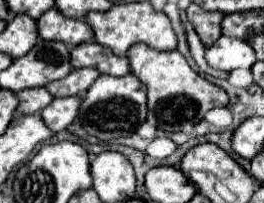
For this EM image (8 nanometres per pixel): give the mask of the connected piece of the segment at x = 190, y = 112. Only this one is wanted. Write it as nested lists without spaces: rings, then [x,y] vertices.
[[[136,43],[128,51],[130,71],[148,87],[148,123],[164,131],[182,131],[186,123],[200,123],[214,107],[228,105],[228,93],[200,77],[178,51],[156,51],[146,43]]]

